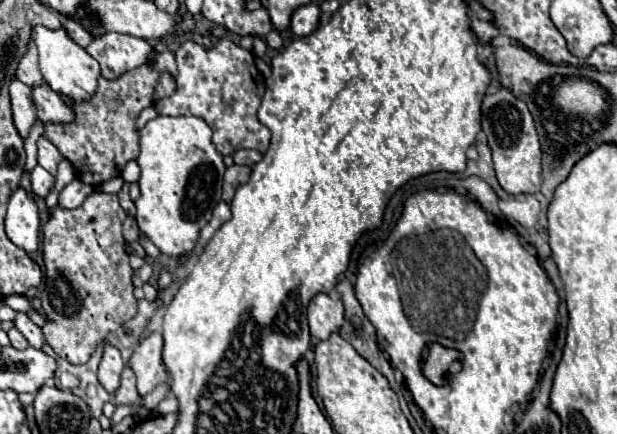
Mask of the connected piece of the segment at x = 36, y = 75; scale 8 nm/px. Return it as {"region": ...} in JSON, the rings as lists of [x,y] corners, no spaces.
{"region":[[[34,40],[28,42],[26,46],[26,54],[20,58],[18,68],[16,68],[16,78],[22,80],[26,86],[34,86],[42,82],[42,74],[38,70],[38,52],[36,52],[36,44]]]}

